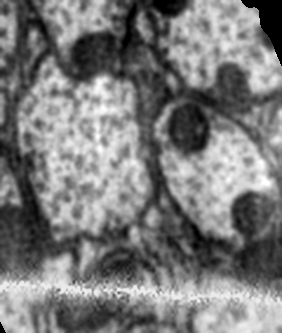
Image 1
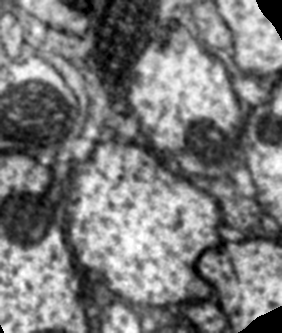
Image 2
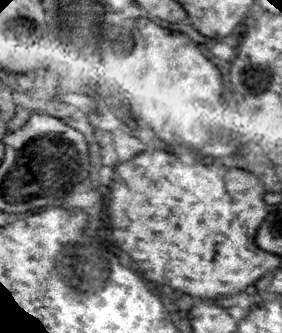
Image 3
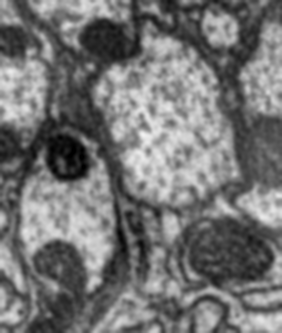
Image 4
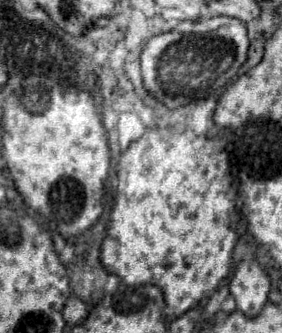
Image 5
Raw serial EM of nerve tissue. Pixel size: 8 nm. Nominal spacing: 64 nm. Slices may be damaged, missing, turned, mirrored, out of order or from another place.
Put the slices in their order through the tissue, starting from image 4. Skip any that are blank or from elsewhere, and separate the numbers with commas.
4, 1, 5, 3, 2

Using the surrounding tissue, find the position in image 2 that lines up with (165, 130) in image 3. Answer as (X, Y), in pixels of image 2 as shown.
(147, 126)

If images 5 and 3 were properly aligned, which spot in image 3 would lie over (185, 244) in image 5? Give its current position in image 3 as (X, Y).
(199, 246)

